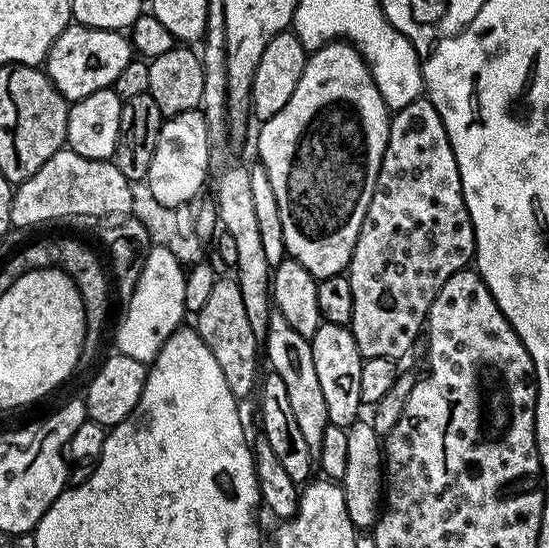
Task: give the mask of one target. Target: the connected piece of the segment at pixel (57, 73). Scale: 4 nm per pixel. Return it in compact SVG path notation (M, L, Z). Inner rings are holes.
M71 23L52 43L46 55L44 72L67 102L73 103L92 95L92 91L109 89L116 75L132 60L132 46L121 32L112 29L93 29Z

